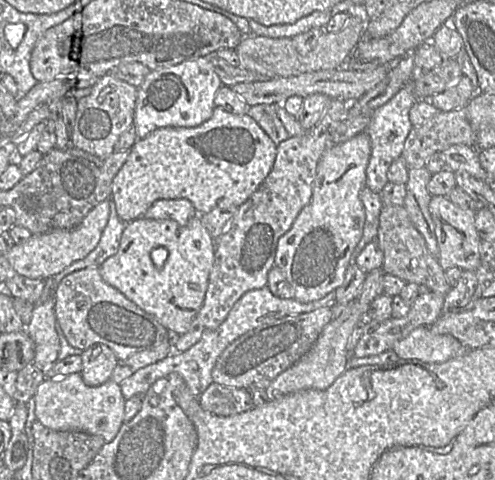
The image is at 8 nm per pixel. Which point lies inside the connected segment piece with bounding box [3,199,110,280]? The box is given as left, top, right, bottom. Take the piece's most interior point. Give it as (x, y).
(42, 256)

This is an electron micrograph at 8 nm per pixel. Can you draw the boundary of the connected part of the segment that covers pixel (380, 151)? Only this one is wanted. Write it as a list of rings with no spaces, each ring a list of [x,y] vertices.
[[[412,82],[404,85],[390,100],[371,112],[371,121],[364,130],[370,137],[371,155],[366,168],[366,186],[379,194],[388,182],[387,171],[391,163],[402,155],[405,140],[413,127],[409,111],[420,100],[414,94]]]

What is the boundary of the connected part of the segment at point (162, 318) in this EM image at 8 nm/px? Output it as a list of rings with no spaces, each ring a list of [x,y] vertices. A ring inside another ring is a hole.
[[[196,214],[185,226],[174,220],[137,218],[126,224],[117,253],[99,267],[103,280],[119,290],[140,309],[152,315],[173,336],[186,333],[201,309],[214,263],[215,242]]]

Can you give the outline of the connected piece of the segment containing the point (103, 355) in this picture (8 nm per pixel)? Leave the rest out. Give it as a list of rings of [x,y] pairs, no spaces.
[[[94,345],[82,352],[80,375],[89,387],[100,386],[110,380],[118,358],[105,345]]]

